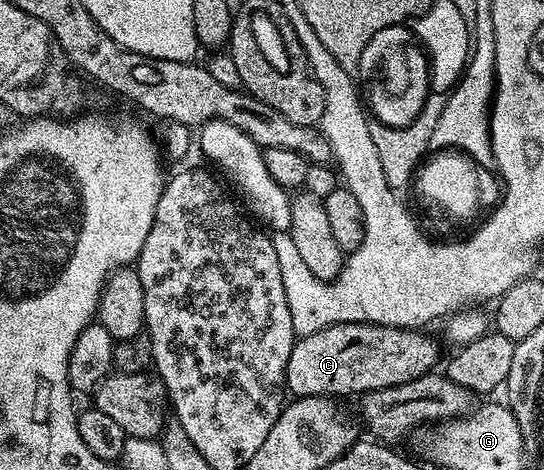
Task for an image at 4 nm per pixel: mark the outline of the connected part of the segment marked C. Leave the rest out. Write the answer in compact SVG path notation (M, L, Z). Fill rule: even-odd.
M337 324L316 334L299 336L288 354L286 391L291 397L361 397L381 388L400 386L426 376L439 367L438 344L417 328L379 324Z

